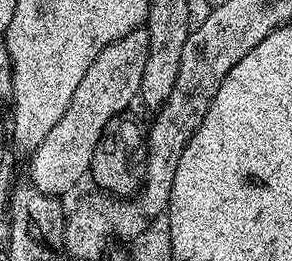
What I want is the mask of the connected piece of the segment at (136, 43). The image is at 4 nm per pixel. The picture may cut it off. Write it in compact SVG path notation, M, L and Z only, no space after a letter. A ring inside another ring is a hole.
M148 27L136 28L131 30L131 34L107 45L95 58L95 62L91 62L91 66L87 66L87 74L83 74L79 86L75 86L75 94L71 94L71 103L68 104L67 110L63 110L63 118L59 118L59 122L55 122L55 127L47 134L47 138L43 138L43 142L39 142L39 146L32 149L30 156L33 157L29 160L30 177L28 176L28 179L34 188L43 190L48 196L61 198L64 197L64 192L71 191L81 179L86 179L89 163L95 154L95 146L99 142L107 122L115 116L122 115L128 109L125 107L132 100L138 99L143 78L143 62L147 62L148 45Z

